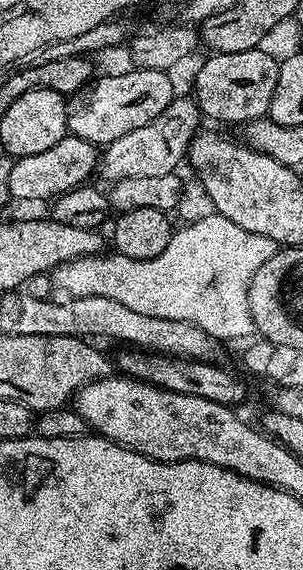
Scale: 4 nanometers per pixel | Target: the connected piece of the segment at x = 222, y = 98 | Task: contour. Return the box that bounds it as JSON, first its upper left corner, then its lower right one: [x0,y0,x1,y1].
[195,48,280,124]

